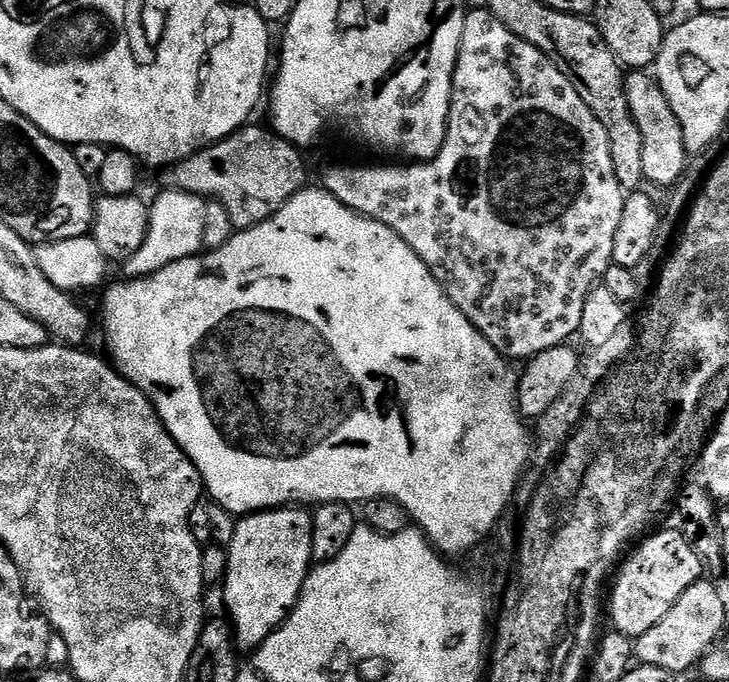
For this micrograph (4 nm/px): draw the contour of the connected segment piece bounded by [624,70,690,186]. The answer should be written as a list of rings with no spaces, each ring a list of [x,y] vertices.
[[[636,70],[625,79],[624,89],[630,102],[630,114],[634,114],[634,122],[638,122],[638,130],[642,130],[643,174],[647,183],[671,186],[679,182],[690,163],[690,153],[686,150],[682,138],[682,126],[670,110],[670,102],[666,102],[666,94],[660,89],[651,75]]]

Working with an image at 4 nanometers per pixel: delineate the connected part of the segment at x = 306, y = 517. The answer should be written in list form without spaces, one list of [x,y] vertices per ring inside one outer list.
[[[285,506],[249,512],[247,516],[241,516],[237,519],[234,538],[226,547],[228,550],[228,569],[222,581],[224,604],[228,607],[226,616],[234,629],[237,649],[255,650],[288,619],[288,615],[292,613],[296,603],[300,601],[300,592],[304,589],[304,582],[314,564],[311,515],[300,506]]]

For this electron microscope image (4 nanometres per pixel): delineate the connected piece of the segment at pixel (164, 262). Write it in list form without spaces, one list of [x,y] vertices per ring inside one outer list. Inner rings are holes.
[[[164,190],[156,201],[151,201],[146,242],[142,242],[138,254],[134,254],[129,260],[124,261],[122,271],[125,273],[123,275],[128,278],[153,276],[158,270],[162,270],[182,258],[201,255],[204,248],[202,229],[205,222],[205,197],[195,196],[189,192]]]

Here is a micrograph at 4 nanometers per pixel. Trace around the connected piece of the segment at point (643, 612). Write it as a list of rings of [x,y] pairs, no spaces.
[[[682,531],[656,532],[649,540],[643,540],[639,541],[640,549],[628,561],[625,559],[619,565],[618,575],[615,577],[616,585],[614,580],[610,588],[611,627],[633,638],[646,634],[650,626],[658,626],[658,622],[662,622],[662,618],[670,614],[670,606],[674,606],[674,602],[678,602],[678,598],[682,598],[682,594],[690,590],[690,586],[694,586],[706,576],[704,561]]]

